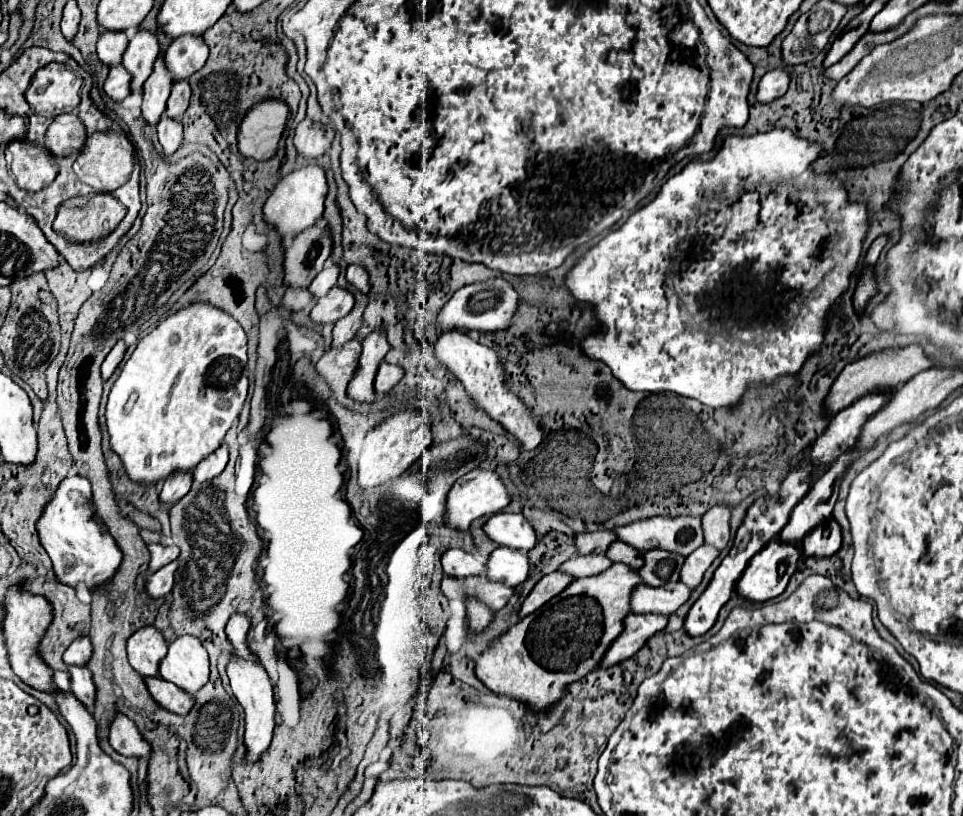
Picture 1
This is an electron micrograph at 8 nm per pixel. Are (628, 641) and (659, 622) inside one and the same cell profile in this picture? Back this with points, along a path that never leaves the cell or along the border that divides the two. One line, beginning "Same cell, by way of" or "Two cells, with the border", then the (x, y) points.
Same cell, by way of (644, 631)

